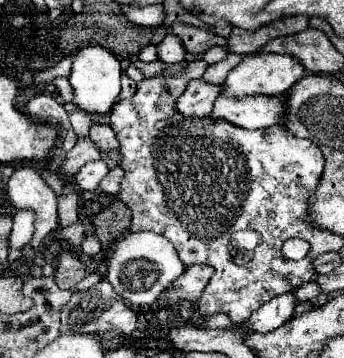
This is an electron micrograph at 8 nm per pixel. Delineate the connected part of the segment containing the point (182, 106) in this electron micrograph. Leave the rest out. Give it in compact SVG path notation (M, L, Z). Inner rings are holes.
M191 80L187 90L177 98L175 110L185 118L205 118L211 112L213 102L219 96L219 86L207 84L203 80Z

